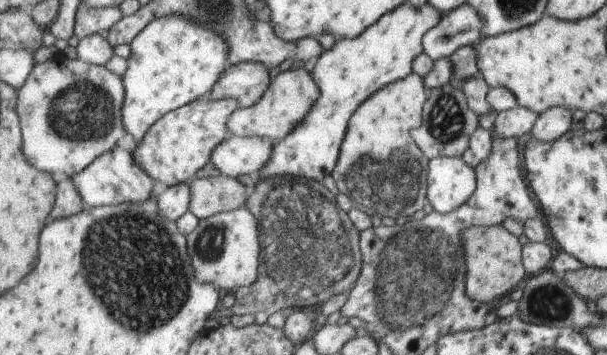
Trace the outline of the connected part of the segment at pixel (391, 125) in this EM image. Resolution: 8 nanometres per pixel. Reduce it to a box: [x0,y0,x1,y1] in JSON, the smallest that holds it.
[332,72,430,218]

